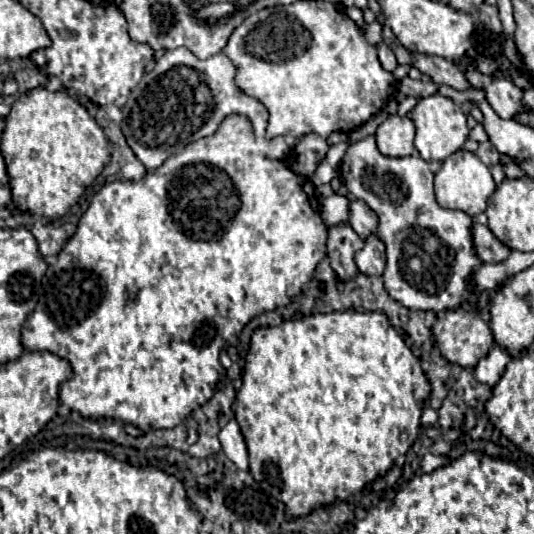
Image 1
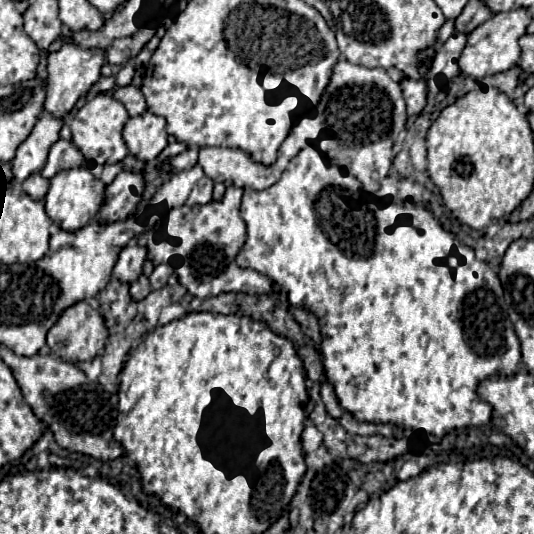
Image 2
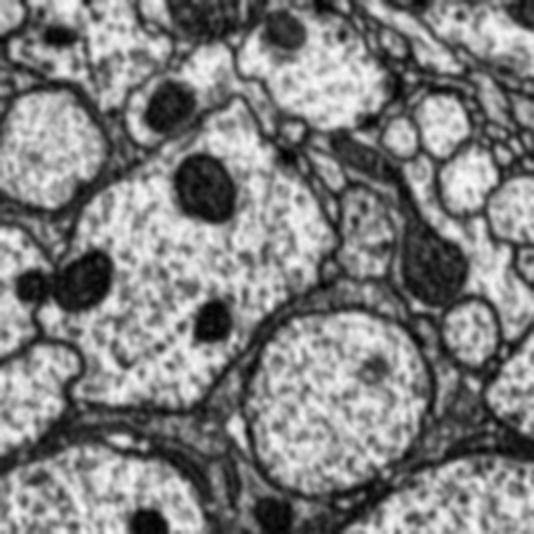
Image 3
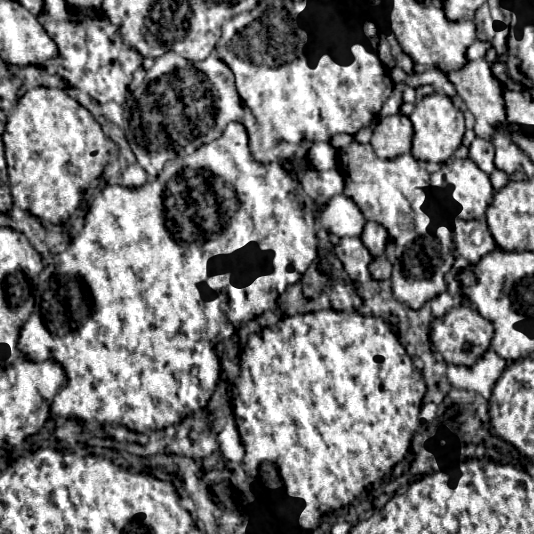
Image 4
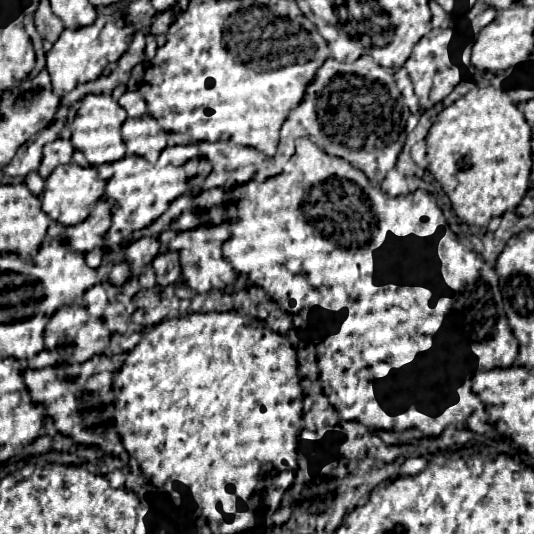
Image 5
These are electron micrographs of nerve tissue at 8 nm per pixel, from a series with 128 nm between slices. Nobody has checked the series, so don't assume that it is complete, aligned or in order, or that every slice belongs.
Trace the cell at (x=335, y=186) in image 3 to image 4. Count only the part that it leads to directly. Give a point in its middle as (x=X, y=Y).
(x=374, y=238)

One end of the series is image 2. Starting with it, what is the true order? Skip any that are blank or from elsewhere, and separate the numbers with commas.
2, 5, 4, 1, 3

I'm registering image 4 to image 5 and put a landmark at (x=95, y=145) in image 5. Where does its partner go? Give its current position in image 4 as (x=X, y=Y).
(x=438, y=145)

